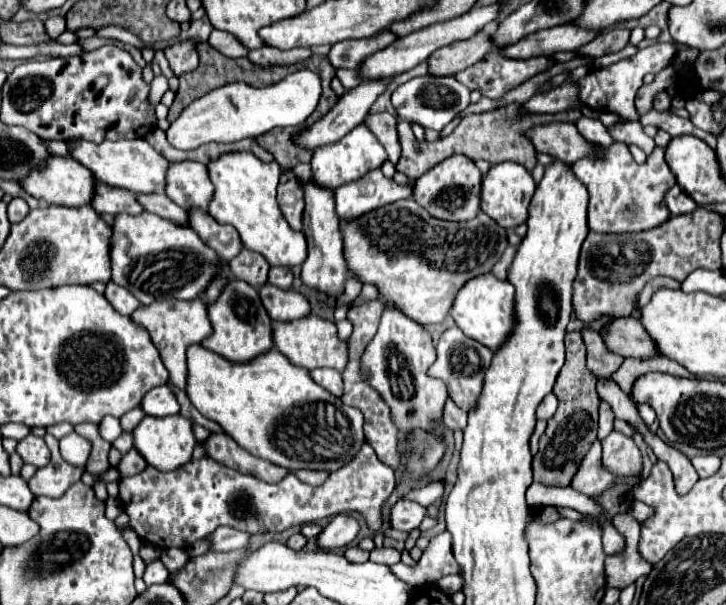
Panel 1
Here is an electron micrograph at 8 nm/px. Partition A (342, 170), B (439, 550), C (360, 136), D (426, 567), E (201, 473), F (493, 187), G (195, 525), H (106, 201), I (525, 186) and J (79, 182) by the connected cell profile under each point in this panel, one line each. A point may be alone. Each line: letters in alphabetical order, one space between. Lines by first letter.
A C
B D
E G
F I
H
J

